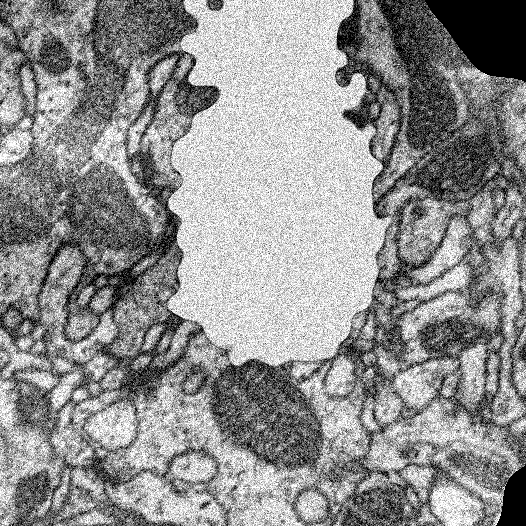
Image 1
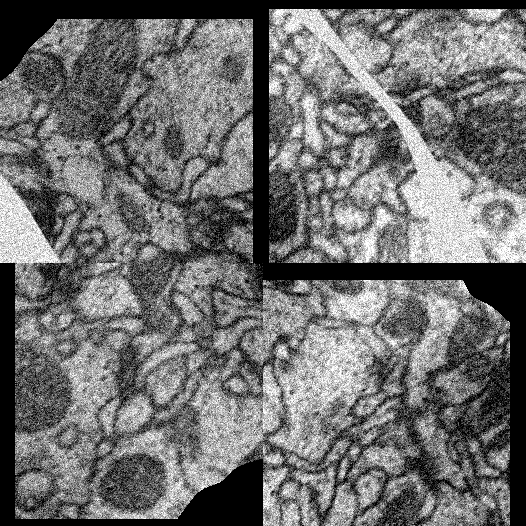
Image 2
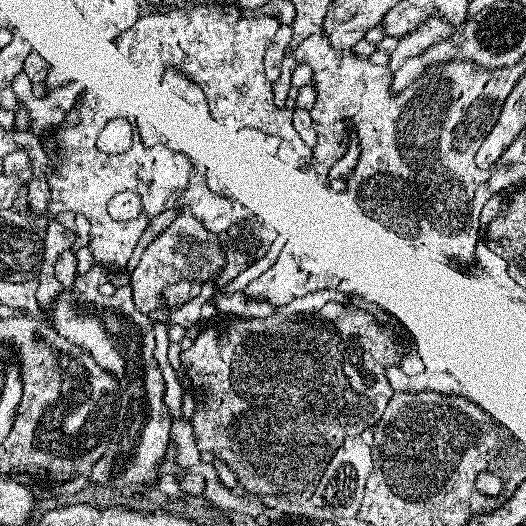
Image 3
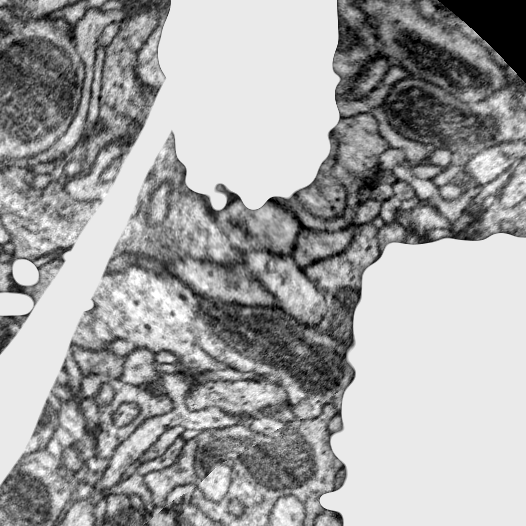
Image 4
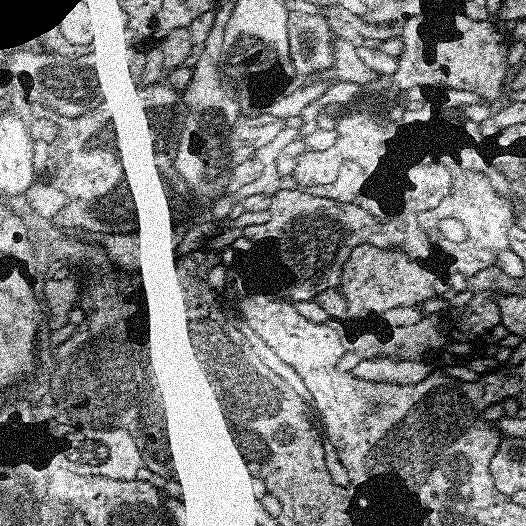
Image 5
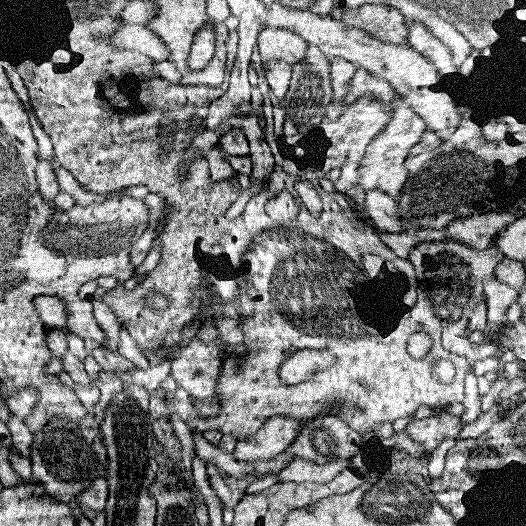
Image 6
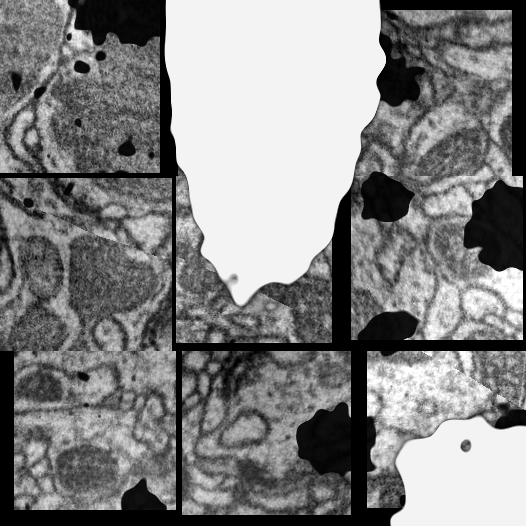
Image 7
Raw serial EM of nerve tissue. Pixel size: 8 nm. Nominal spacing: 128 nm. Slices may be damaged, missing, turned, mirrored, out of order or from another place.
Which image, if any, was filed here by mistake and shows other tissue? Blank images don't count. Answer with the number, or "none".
none

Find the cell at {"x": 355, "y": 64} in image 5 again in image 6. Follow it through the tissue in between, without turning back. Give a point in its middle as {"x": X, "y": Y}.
{"x": 478, "y": 231}

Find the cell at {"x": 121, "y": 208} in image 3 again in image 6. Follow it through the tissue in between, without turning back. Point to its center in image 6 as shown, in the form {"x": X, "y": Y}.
{"x": 285, "y": 206}

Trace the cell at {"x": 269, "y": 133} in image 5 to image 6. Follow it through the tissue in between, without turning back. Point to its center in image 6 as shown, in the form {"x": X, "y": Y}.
{"x": 381, "y": 207}

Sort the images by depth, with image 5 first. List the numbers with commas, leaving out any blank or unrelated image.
5, 3, 7, 1, 6, 2, 4

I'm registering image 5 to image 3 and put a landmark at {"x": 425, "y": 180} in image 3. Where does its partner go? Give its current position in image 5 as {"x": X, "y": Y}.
{"x": 410, "y": 441}

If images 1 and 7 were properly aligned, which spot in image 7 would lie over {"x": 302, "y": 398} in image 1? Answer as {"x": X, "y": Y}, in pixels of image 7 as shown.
{"x": 363, "y": 282}

